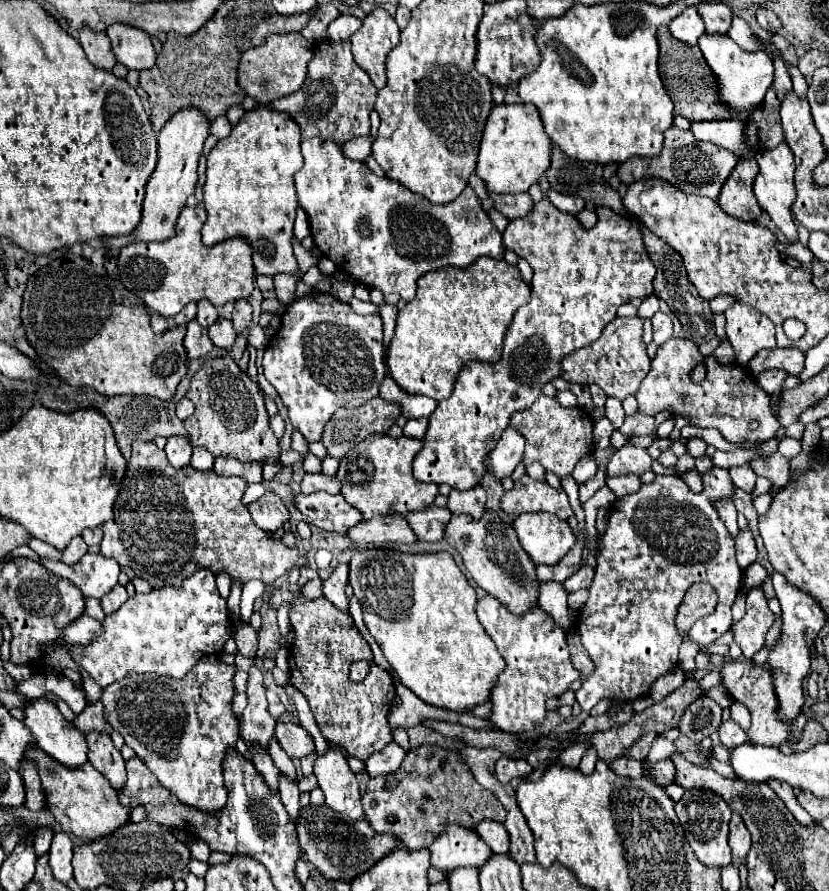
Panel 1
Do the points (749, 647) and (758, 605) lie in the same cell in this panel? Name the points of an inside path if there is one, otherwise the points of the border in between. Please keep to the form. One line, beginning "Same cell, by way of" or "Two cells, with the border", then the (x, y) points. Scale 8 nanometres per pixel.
Same cell, by way of (748, 644), (759, 627)

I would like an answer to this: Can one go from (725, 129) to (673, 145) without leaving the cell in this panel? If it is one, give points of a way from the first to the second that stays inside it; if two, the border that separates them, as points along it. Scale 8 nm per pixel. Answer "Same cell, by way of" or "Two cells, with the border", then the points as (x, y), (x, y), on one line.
Two cells, with the border (691, 129), (693, 135), (698, 140), (716, 143), (718, 146), (739, 155), (741, 159)

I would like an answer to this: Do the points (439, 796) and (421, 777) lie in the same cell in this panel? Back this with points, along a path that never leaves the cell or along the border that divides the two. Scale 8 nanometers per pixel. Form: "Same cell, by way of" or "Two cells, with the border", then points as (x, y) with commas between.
Same cell, by way of (428, 786)

